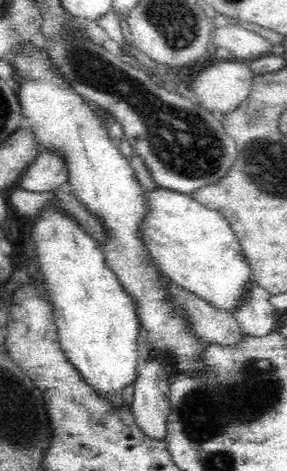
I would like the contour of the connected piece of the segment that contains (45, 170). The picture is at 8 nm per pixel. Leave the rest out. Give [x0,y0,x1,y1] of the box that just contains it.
[18,149,68,193]

